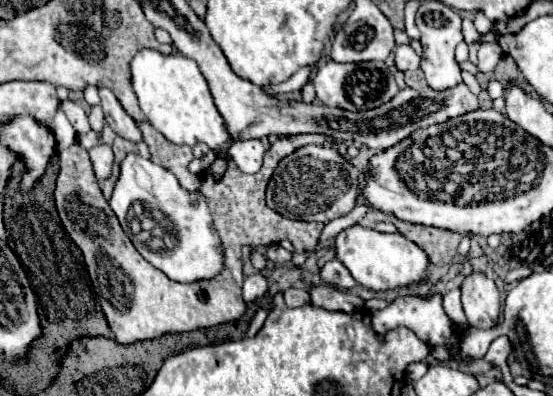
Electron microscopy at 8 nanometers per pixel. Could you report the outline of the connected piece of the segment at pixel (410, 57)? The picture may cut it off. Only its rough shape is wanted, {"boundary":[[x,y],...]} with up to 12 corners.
{"boundary":[[398,46],[396,66],[400,70],[416,70],[420,56],[412,46]]}

